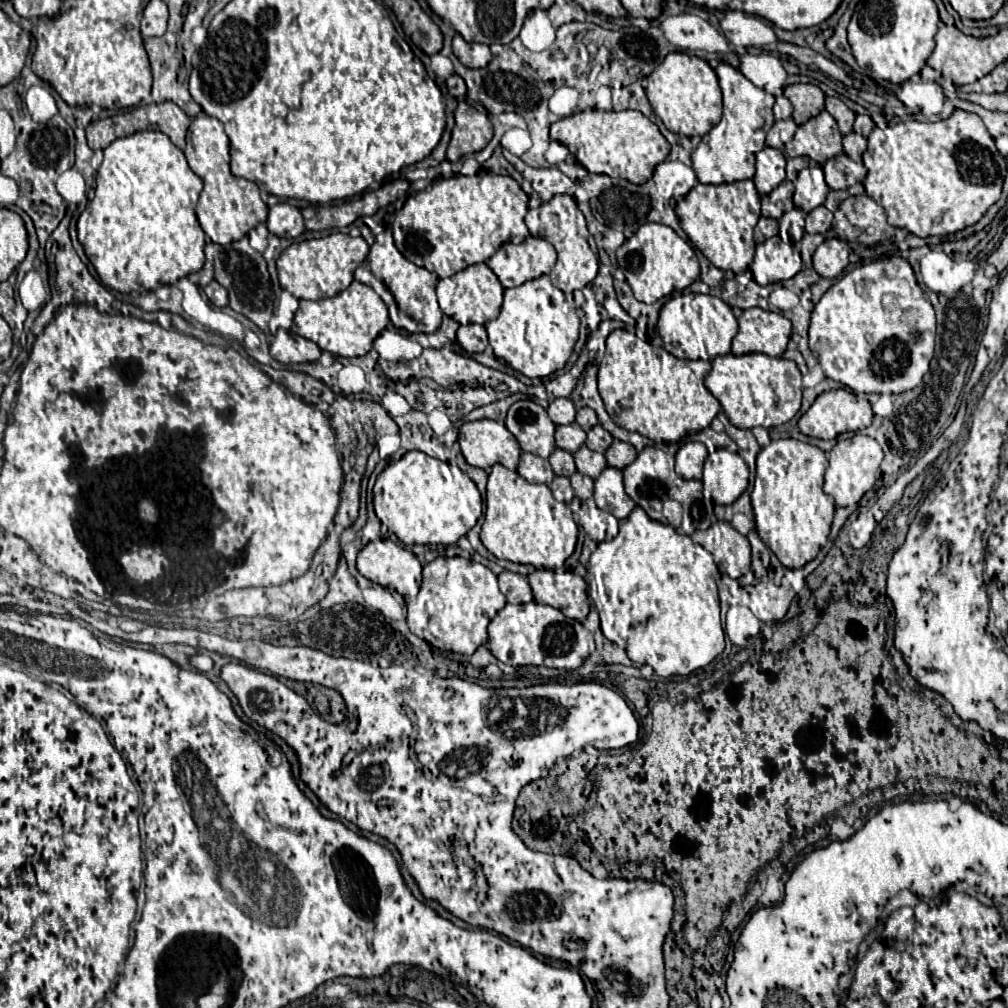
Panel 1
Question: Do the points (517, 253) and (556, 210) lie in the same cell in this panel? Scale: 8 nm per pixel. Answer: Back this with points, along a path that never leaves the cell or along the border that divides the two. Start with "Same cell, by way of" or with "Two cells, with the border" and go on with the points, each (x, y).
Two cells, with the border (532, 236), (548, 240), (548, 242), (550, 242), (550, 244), (554, 246), (557, 252), (557, 261), (554, 267), (552, 268), (552, 271), (548, 275)

